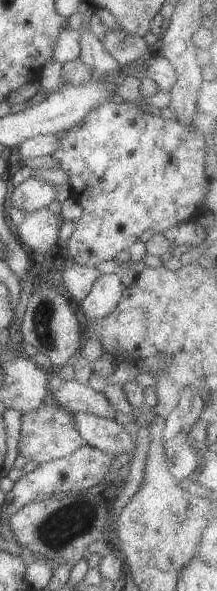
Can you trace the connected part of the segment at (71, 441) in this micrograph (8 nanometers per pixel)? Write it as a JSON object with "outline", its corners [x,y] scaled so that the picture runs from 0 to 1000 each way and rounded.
{"outline":[[[230,677],[171,694],[111,699],[97,719],[83,770],[138,778],[111,792],[120,800],[138,799],[138,792],[194,788],[203,782],[318,772],[387,751],[336,699]]]}

